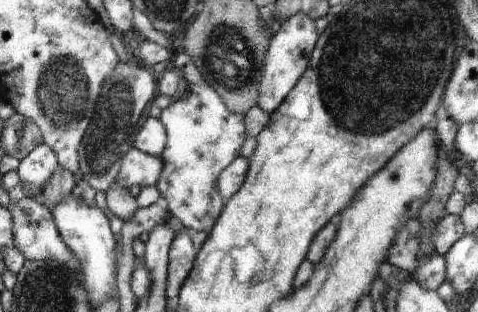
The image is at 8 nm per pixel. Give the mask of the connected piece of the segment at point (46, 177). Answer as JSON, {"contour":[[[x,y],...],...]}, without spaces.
{"contour":[[[41,143],[20,160],[17,169],[21,186],[27,192],[39,191],[49,182],[55,171],[61,170],[58,156],[50,145]]]}

